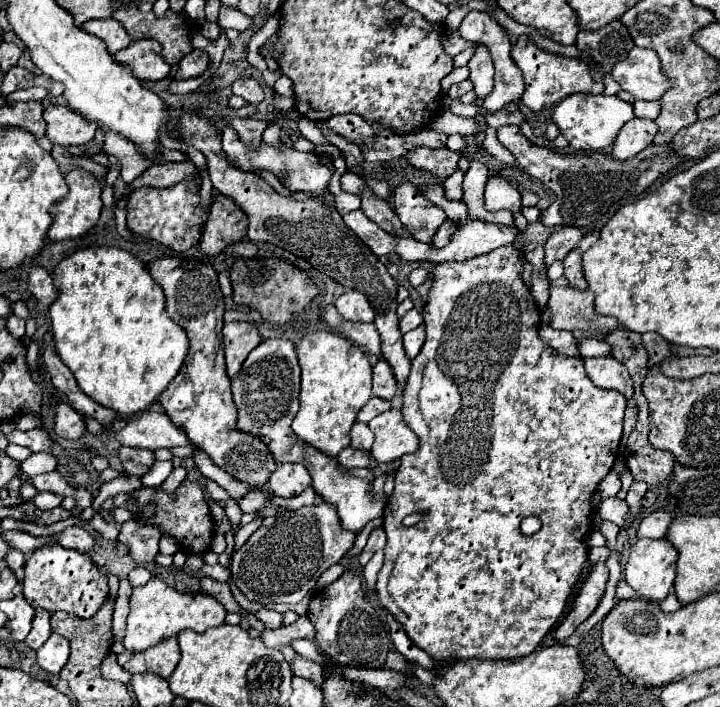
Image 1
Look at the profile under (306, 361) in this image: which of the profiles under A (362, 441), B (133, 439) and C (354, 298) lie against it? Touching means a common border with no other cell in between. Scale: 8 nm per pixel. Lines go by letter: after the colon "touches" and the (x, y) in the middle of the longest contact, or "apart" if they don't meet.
A: touches (349, 432)
B: apart
C: apart

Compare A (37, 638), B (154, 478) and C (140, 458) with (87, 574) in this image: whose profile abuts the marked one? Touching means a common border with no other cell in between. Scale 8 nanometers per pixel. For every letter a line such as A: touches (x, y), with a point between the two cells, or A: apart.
A: touches (44, 609)
B: apart
C: apart

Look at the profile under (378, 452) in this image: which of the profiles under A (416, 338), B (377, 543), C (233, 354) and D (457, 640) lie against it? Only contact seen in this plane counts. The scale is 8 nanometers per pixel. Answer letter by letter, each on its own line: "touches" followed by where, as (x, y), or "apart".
A: apart
B: apart
C: apart
D: touches (413, 432)

